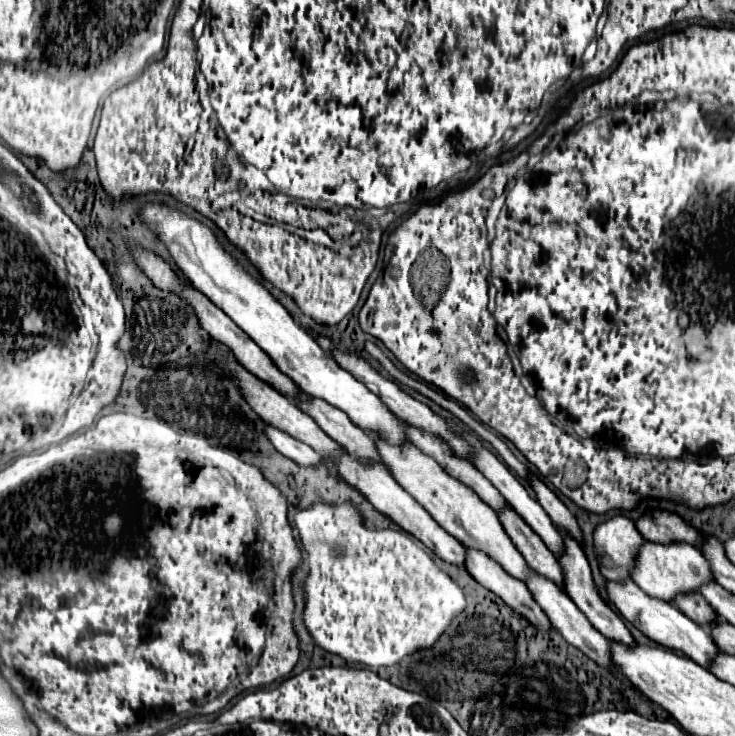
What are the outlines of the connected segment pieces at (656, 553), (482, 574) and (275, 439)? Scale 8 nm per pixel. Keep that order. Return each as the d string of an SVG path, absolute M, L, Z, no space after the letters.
M648 539L638 547L638 553L632 561L630 577L648 595L660 597L660 599L670 601L670 603L676 597L676 593L696 591L702 583L712 581L712 573L708 571L708 563L704 563L700 551L696 547L692 547L690 543L680 543L680 541L654 543Z
M466 545L462 547L466 551L464 567L476 581L480 581L488 591L500 595L512 609L520 611L520 615L526 615L526 619L530 623L536 623L536 627L540 627L542 631L550 627L548 617L544 617L544 611L540 609L540 605L532 599L532 595L528 595L524 581L506 573L502 565L496 565L496 561L484 555L484 551L478 551Z
M264 423L264 433L270 439L270 443L276 447L276 451L280 451L282 455L294 459L300 465L314 465L314 463L322 461L322 457L312 447L308 447L306 443L294 439L292 435L280 431L278 427L272 427L270 423Z

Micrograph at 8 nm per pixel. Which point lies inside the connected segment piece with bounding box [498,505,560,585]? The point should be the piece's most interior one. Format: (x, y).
(532, 548)

